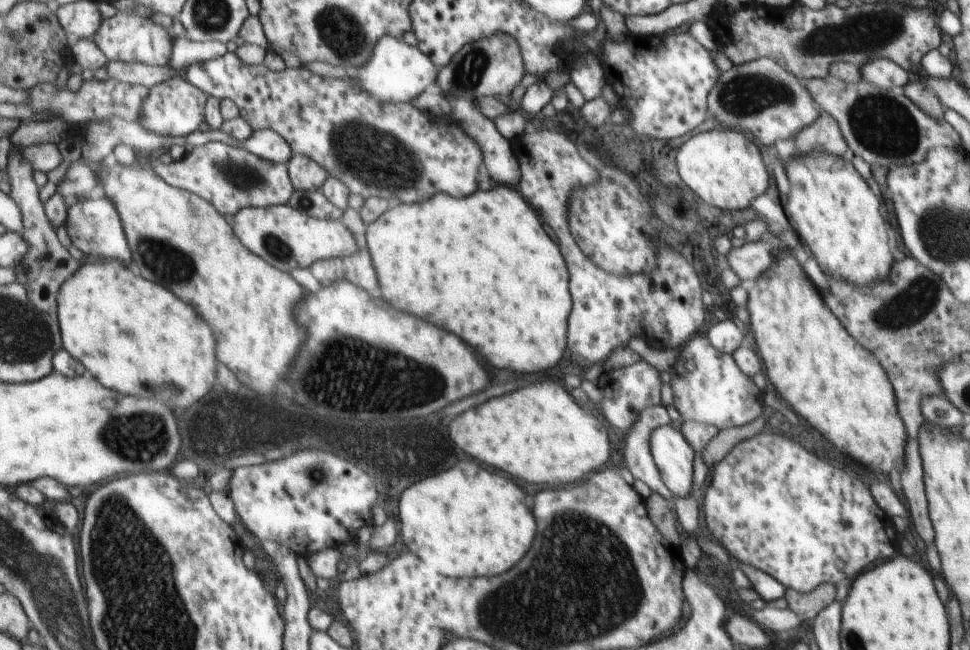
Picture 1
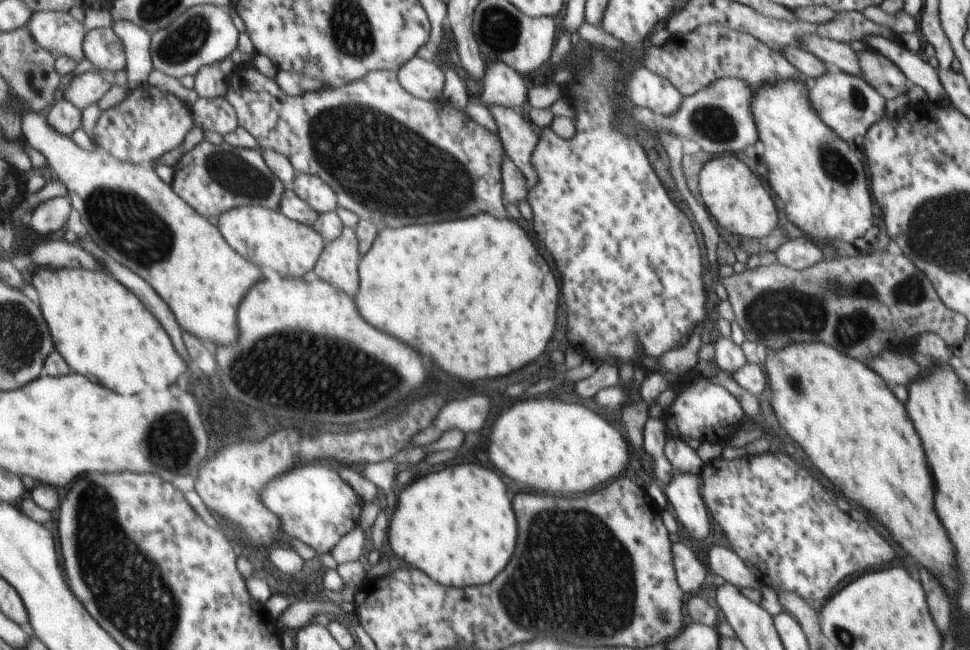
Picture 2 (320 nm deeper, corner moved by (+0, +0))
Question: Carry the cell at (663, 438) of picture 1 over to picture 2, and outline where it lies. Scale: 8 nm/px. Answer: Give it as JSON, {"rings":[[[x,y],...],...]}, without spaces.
{"rings":[[[675,471],[666,485],[665,496],[669,509],[692,538],[704,540],[710,532],[710,518],[698,485],[700,478],[692,473]]]}

